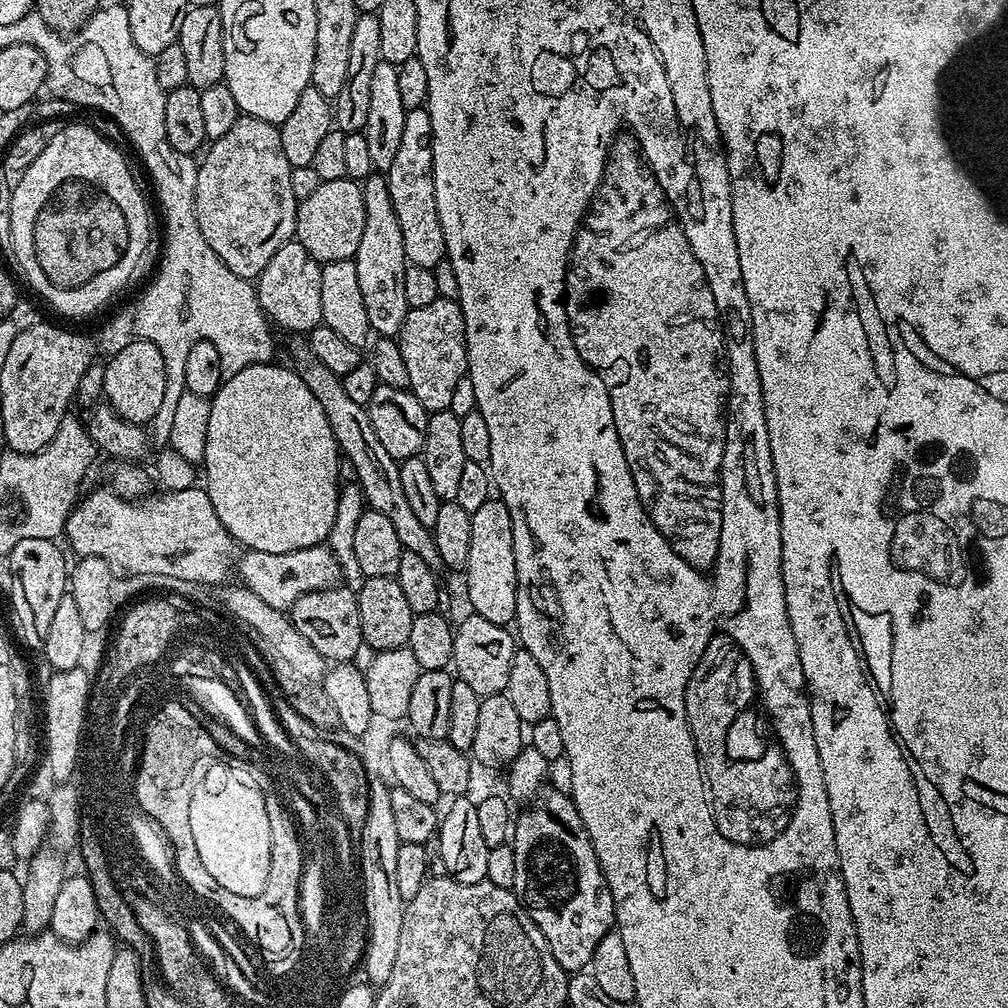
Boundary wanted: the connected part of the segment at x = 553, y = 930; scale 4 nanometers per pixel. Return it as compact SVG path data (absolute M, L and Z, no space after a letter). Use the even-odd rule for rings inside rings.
M541 787L534 803L517 815L510 833L515 877L512 891L542 930L558 966L571 974L587 969L594 950L616 923L614 898L602 874L590 834L567 791Z

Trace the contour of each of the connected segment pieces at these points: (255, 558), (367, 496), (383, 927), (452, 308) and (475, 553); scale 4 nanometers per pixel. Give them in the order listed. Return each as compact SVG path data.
M327 543L306 546L302 550L290 550L286 554L266 554L265 552L245 551L238 560L239 583L254 590L262 602L281 610L291 609L292 604L307 592L317 592L333 587L342 576L342 569Z
M307 339L289 340L292 340L288 348L292 351L291 363L294 365L294 370L302 378L302 382L310 386L310 394L318 398L322 410L326 410L326 422L330 422L330 430L334 430L336 445L340 448L343 459L349 460L354 466L357 475L355 483L359 484L362 490L365 505L371 511L390 518L394 531L398 533L398 542L402 542L406 552L418 554L418 558L422 558L426 566L437 570L443 569L444 563L436 549L432 530L422 526L422 522L414 518L414 510L410 510L410 505L406 503L406 494L402 491L400 465L394 458L390 458L390 454L386 454L382 442L378 442L378 434L374 434L374 426L370 426L367 407L352 401L347 396L344 380L333 371L331 365L318 362L314 350L310 350Z
M373 779L370 784L368 813L366 814L366 822L362 826L358 853L360 882L363 885L364 918L367 932L370 934L370 940L365 943L362 970L364 968L365 974L368 975L365 976L367 983L373 986L382 985L386 982L386 978L390 978L390 970L394 970L394 958L398 954L398 938L402 934L402 918L406 901L402 898L402 894L398 894L398 885L394 882L394 869L400 846L398 830L394 827L394 814L390 810L389 785L386 786L382 781Z
M440 296L426 306L409 308L406 322L402 322L398 343L402 350L402 362L406 362L406 371L410 374L408 388L414 398L422 402L429 414L447 412L454 386L465 379L468 370L466 326L459 299Z
M490 498L471 512L470 522L470 558L466 569L468 576L468 600L472 603L471 611L477 616L486 618L486 622L494 622L505 626L516 619L516 563L514 562L514 530L510 510L499 498Z

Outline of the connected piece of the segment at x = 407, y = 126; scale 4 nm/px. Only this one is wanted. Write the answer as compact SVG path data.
M427 107L409 108L406 111L406 122L402 126L402 146L398 146L398 155L394 157L394 162L390 162L390 170L386 173L386 179L390 186L390 202L394 202L394 214L398 214L398 227L402 229L402 250L404 259L414 266L426 266L434 269L438 262L442 262L448 255L446 250L446 238L442 234L442 222L438 222L438 202L434 198L434 182L432 181L432 127L430 126L430 114Z

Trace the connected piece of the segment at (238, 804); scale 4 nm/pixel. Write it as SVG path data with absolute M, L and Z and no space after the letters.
M252 782L242 786L220 788L214 794L196 792L196 800L192 800L192 832L196 832L196 844L200 844L200 858L204 856L204 864L212 868L212 876L220 880L220 884L228 884L234 892L260 892L260 884L264 884L264 872L269 872L271 858L270 818L266 818L267 802L265 793L256 789Z

